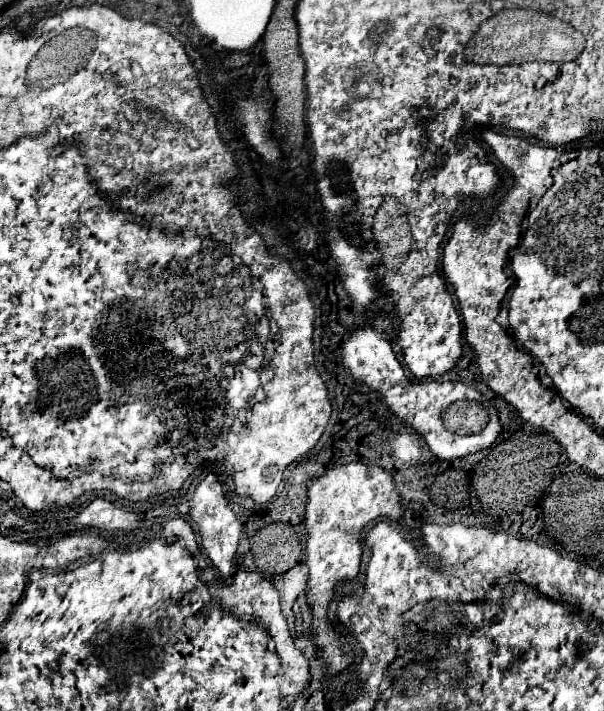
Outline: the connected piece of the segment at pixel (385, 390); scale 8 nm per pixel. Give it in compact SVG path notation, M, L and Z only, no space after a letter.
M377 314L373 322L367 322L363 328L359 328L345 344L343 364L351 372L351 376L365 388L379 392L383 396L383 402L391 408L391 412L403 418L405 424L413 426L425 438L435 456L453 460L489 448L499 438L503 426L499 420L497 426L487 426L489 424L487 398L463 382L445 380L445 382L409 384L409 378L405 376L405 370L393 352L391 338L393 338L391 320L385 314Z

